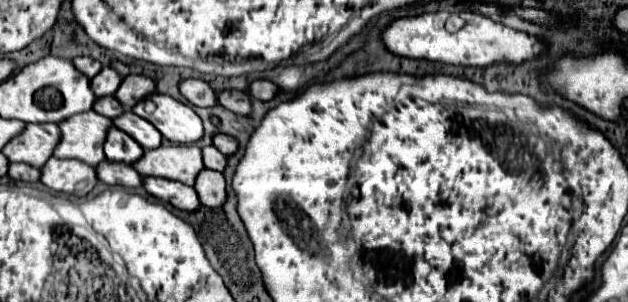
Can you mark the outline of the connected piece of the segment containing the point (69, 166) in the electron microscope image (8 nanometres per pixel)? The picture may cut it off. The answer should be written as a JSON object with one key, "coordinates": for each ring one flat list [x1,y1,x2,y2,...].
{"coordinates":[[53,158,41,168,41,182,55,192,67,194,87,194,95,184,95,168,81,164,77,160,59,160]]}

